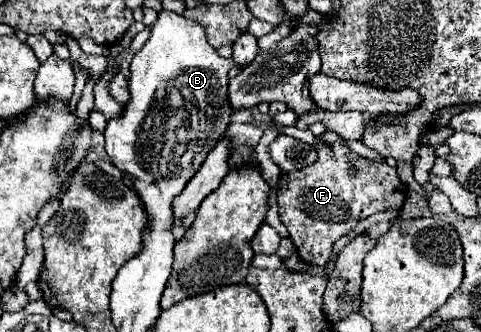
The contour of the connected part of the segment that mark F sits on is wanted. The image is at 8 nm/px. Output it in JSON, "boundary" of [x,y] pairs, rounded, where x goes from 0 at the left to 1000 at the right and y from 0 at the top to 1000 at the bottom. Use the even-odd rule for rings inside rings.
{"boundary":[[[715,434],[665,440],[665,482],[657,494],[636,500],[615,518],[586,518],[586,530],[578,542],[582,669],[603,699],[603,717],[615,735],[624,777],[649,801],[678,801],[690,735],[707,711],[719,711],[748,663],[757,663],[790,633],[832,627],[840,602],[844,602],[840,554],[832,548],[823,506],[811,506],[802,488],[765,488],[736,458],[723,458],[723,446]]]}

